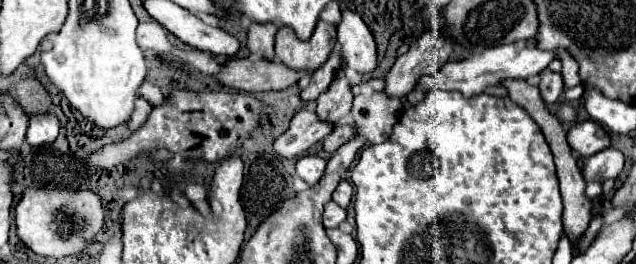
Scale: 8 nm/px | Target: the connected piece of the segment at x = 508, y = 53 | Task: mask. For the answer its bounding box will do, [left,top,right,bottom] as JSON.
[418,44,554,96]

